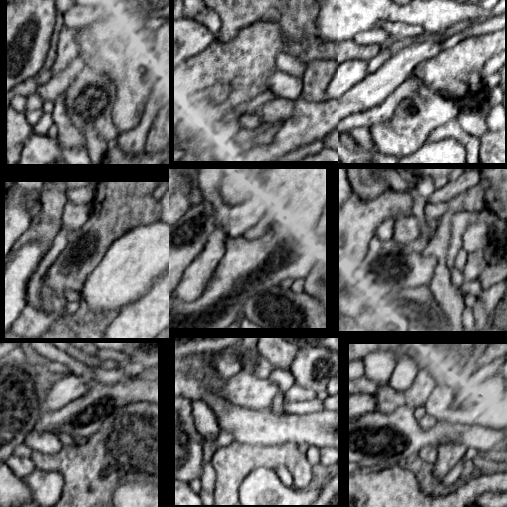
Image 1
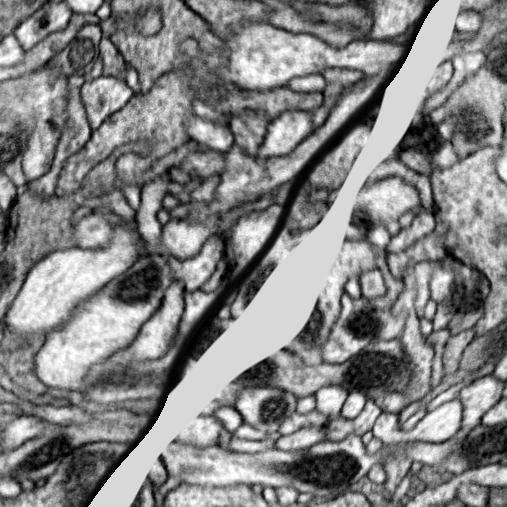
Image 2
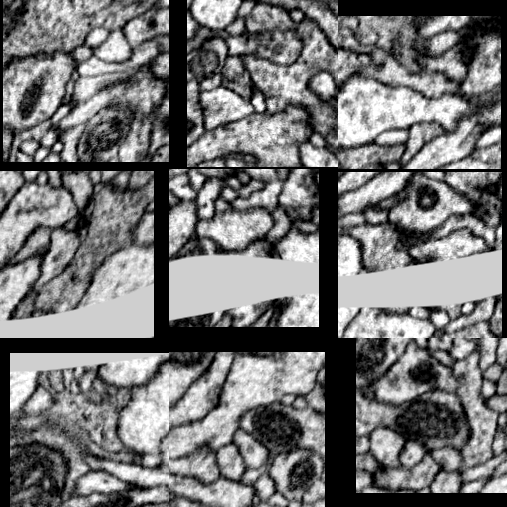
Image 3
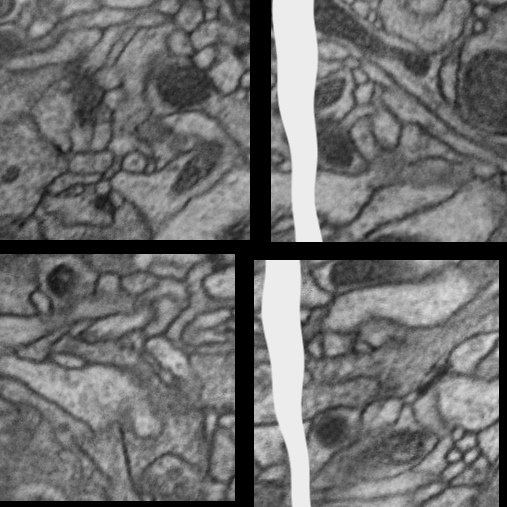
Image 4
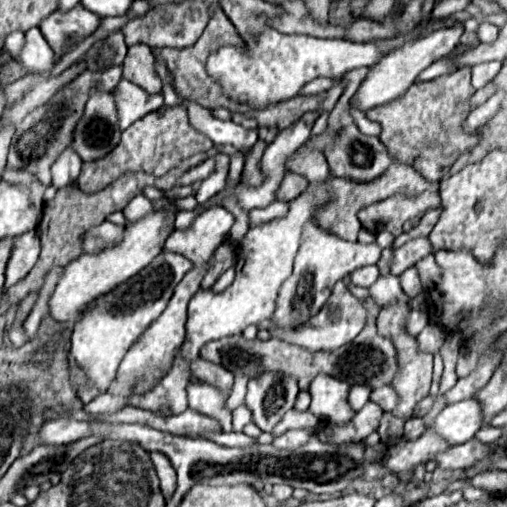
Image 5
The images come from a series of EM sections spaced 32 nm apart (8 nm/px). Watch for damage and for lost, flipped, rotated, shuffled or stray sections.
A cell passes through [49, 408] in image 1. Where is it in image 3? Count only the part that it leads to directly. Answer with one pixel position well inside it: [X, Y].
[94, 482]

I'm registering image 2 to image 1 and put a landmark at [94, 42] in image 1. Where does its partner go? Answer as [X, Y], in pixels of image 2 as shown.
[5, 97]

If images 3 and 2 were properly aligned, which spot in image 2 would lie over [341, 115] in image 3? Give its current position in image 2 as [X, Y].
[237, 59]

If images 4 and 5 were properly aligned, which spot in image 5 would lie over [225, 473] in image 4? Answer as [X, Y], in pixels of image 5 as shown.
[134, 52]

